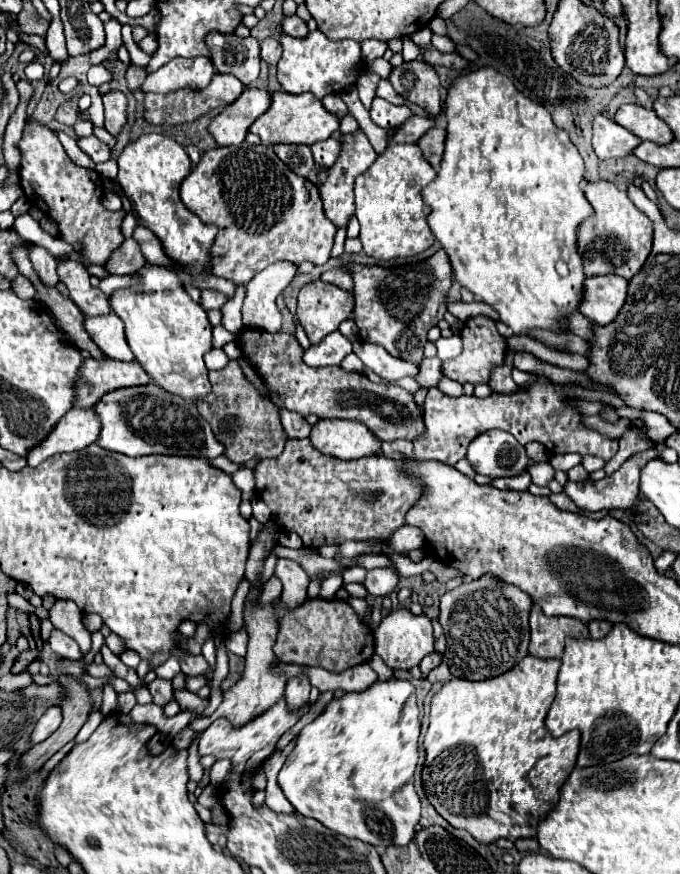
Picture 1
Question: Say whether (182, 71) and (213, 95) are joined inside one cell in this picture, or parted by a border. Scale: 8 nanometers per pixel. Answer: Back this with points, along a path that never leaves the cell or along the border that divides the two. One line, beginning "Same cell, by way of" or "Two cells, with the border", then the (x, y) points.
Two cells, with the border (145, 93), (169, 94), (177, 91), (183, 91), (183, 89), (190, 89), (191, 91), (200, 91), (208, 87), (208, 84), (210, 84), (216, 72)

